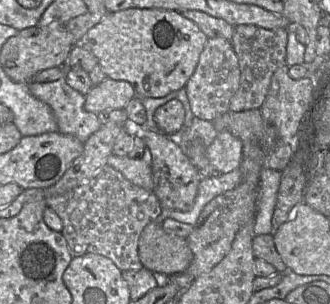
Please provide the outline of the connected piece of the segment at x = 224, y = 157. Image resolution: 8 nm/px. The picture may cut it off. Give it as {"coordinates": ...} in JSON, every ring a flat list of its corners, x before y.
{"coordinates":[[230,131,219,132,207,147,206,155,213,170,218,174,229,173,240,168,244,143]]}

